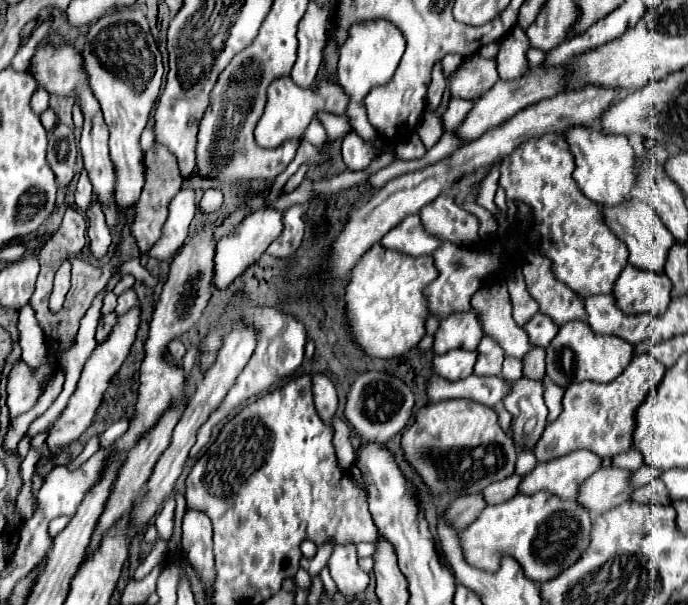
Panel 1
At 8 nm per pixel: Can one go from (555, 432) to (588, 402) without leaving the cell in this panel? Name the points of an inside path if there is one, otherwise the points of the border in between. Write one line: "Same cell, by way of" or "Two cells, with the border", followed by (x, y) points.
Same cell, by way of (573, 421)

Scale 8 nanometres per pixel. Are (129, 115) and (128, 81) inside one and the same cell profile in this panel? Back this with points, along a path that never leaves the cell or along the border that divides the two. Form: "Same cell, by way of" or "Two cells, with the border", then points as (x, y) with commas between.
Same cell, by way of (129, 98)

